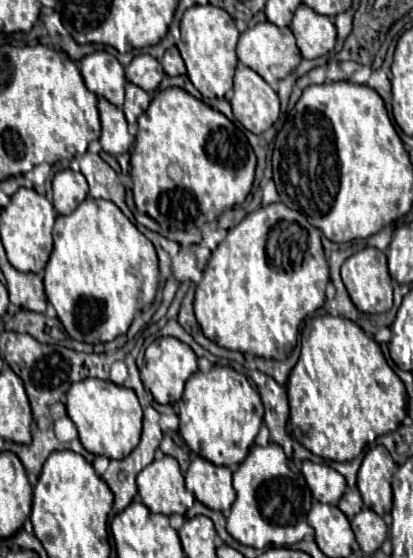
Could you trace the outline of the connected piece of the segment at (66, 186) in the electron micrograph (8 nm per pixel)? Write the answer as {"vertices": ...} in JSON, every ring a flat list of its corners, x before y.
{"vertices":[[62,170,54,174,52,180,52,204,58,214,70,214,88,196,88,182,80,172]]}

